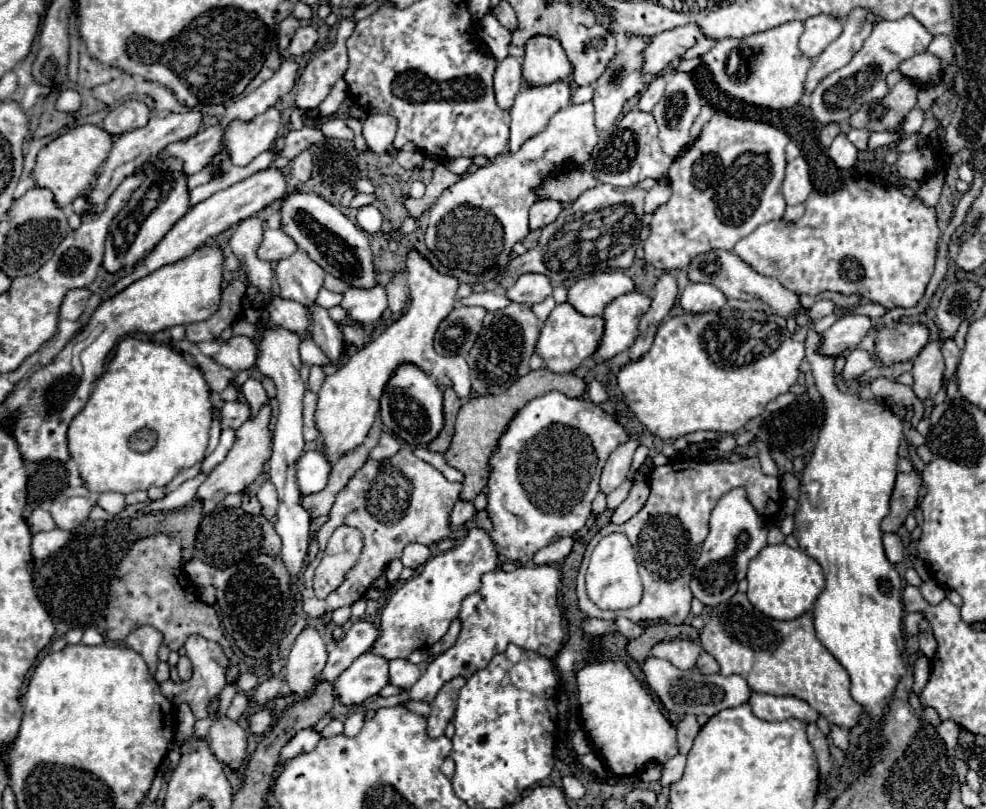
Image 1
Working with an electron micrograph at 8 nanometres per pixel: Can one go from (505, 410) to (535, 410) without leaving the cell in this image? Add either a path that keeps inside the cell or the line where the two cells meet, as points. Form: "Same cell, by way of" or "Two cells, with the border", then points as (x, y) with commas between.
Two cells, with the border (496, 449), (499, 447), (500, 437), (507, 431), (509, 422), (531, 400), (552, 391), (559, 391), (573, 398)

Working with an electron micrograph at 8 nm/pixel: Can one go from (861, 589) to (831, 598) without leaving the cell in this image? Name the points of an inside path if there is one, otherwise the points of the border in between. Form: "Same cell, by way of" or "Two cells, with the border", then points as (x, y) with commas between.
Same cell, by way of (848, 593)

